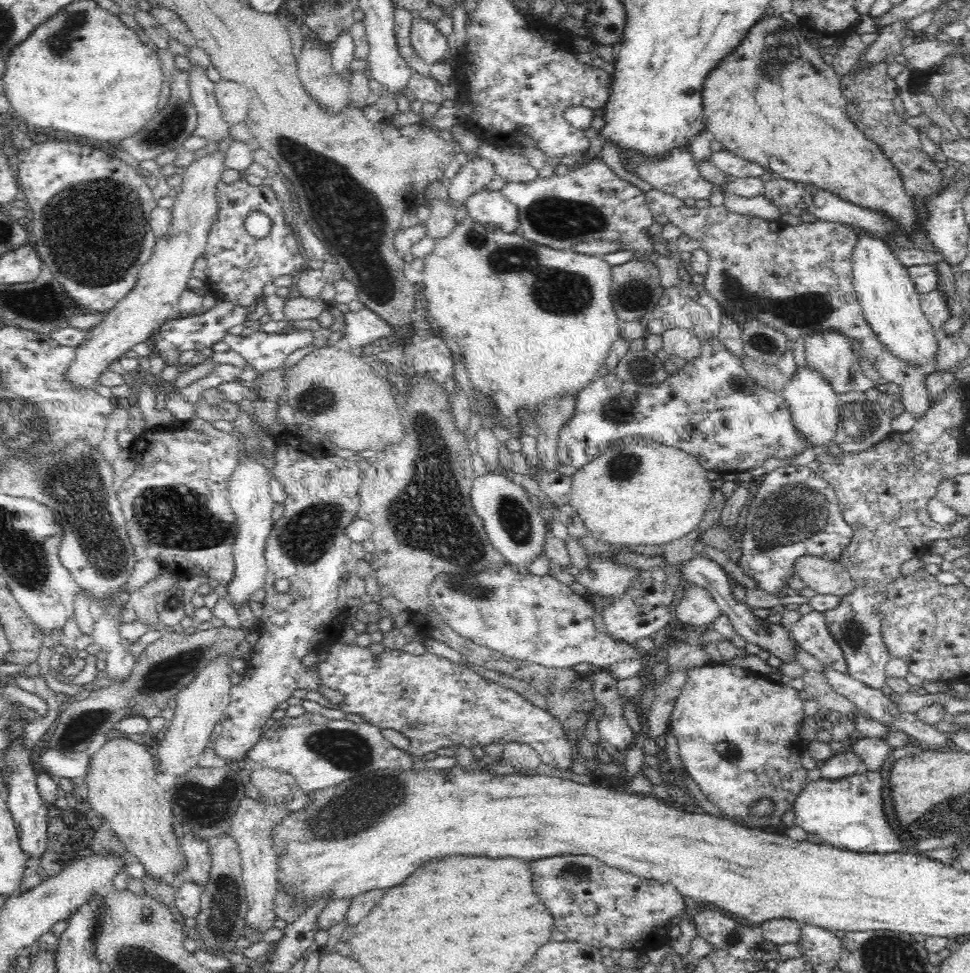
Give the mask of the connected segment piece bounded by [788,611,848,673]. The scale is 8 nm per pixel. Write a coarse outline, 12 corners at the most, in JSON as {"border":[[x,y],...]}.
{"border":[[823,612],[801,615],[788,630],[808,655],[848,672]]}

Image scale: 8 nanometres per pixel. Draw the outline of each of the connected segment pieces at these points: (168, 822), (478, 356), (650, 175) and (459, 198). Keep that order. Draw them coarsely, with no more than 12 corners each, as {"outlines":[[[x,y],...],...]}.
{"outlines":[[[151,747],[90,756],[92,810],[145,868],[185,873]],[[466,217],[426,310],[523,432],[599,377],[611,268]],[[689,146],[664,158],[621,155],[624,168],[682,201],[710,199]],[[478,156],[448,185],[450,199],[462,206],[494,179],[494,164]]]}

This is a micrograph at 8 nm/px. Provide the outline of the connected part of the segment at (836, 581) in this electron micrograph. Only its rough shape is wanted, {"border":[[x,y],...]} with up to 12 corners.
{"border":[[802,555],[797,577],[818,594],[855,589],[840,561]]}

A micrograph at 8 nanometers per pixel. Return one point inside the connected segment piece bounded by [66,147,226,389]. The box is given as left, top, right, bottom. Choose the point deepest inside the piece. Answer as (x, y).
(155, 299)

